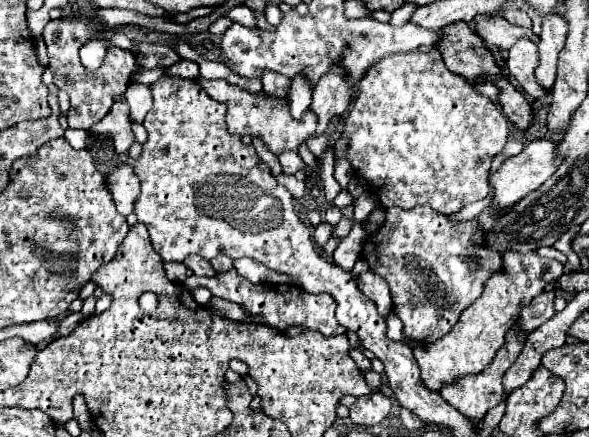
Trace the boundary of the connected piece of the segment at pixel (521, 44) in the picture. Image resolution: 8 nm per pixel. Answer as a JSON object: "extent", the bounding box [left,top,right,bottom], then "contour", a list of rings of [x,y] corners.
{"extent":[506,39,546,99],"contour":[[[518,39],[512,45],[512,49],[508,51],[506,67],[508,67],[510,77],[516,79],[520,91],[532,99],[540,99],[546,95],[546,91],[542,91],[542,87],[538,87],[538,83],[534,79],[536,65],[538,65],[536,43],[532,43],[530,39]]]}

